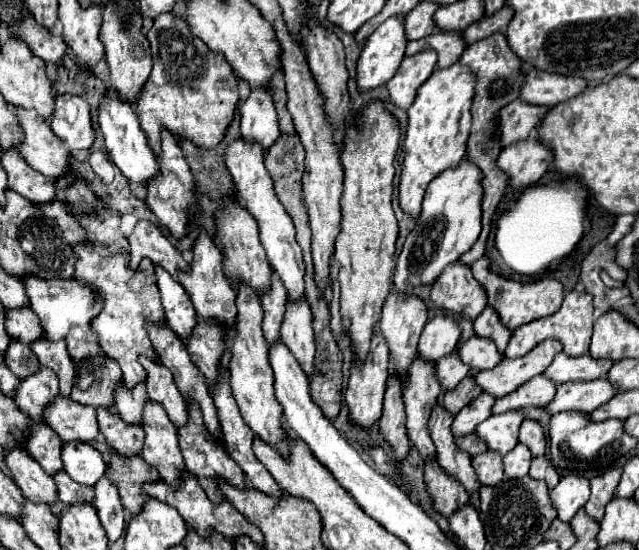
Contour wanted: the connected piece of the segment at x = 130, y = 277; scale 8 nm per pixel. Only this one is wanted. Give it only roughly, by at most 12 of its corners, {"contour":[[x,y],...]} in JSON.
{"contour":[[79,176],[67,212],[85,228],[75,280],[103,296],[91,328],[125,386],[157,360],[165,312],[155,266],[129,266],[119,216]]}

